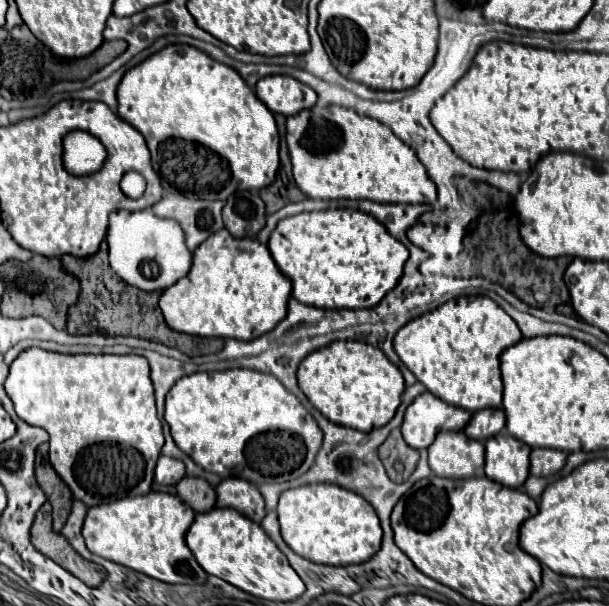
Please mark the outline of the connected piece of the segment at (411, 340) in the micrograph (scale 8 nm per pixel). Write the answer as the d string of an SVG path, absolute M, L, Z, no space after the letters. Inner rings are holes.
M462 296L410 320L398 330L394 348L428 392L450 406L478 412L478 408L502 406L500 354L520 340L518 324L494 300L488 296Z

